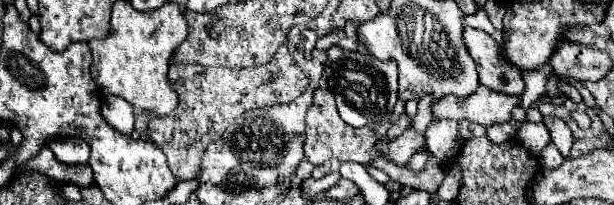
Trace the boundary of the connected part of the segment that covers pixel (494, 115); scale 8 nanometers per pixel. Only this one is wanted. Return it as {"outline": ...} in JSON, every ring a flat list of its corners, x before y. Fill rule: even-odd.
{"outline":[[479,87,473,95,457,97,445,95,439,101,431,103,433,119,453,119,453,121,475,121,479,125,493,125,511,121,511,109,519,103,515,95,501,95,497,91,489,91,487,87]]}

